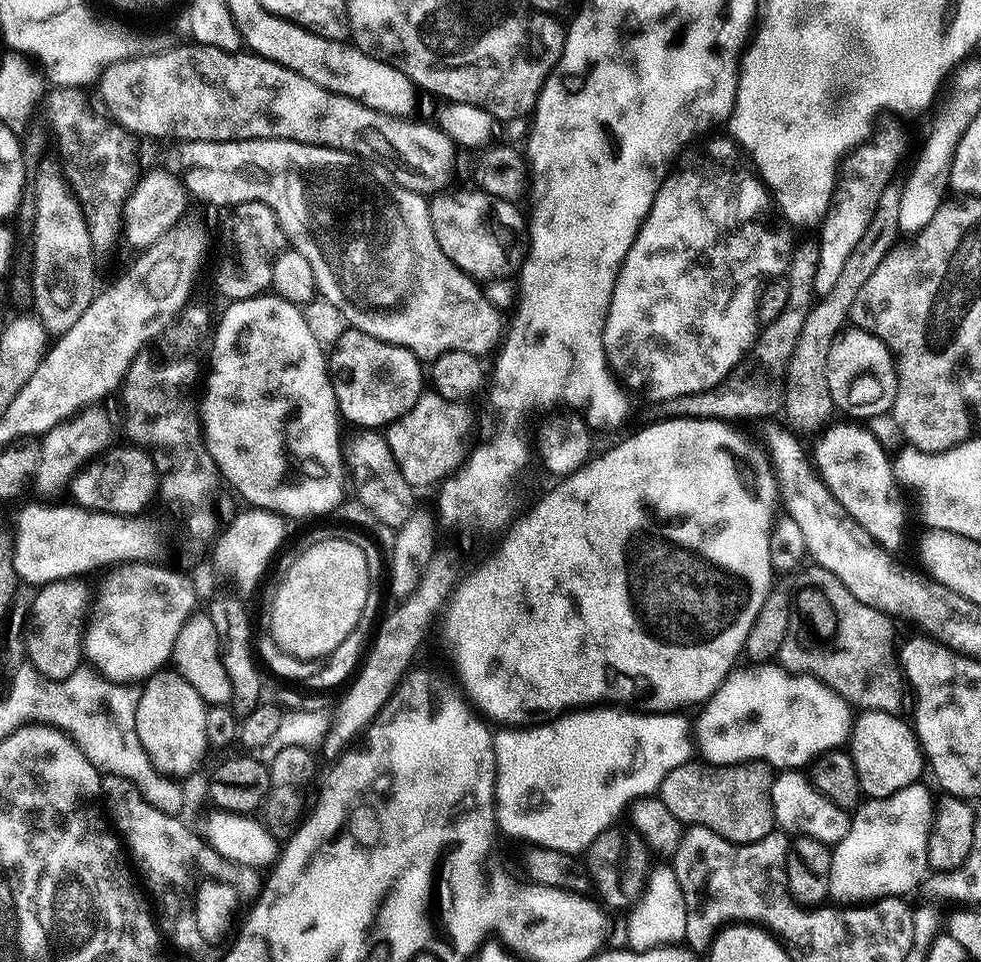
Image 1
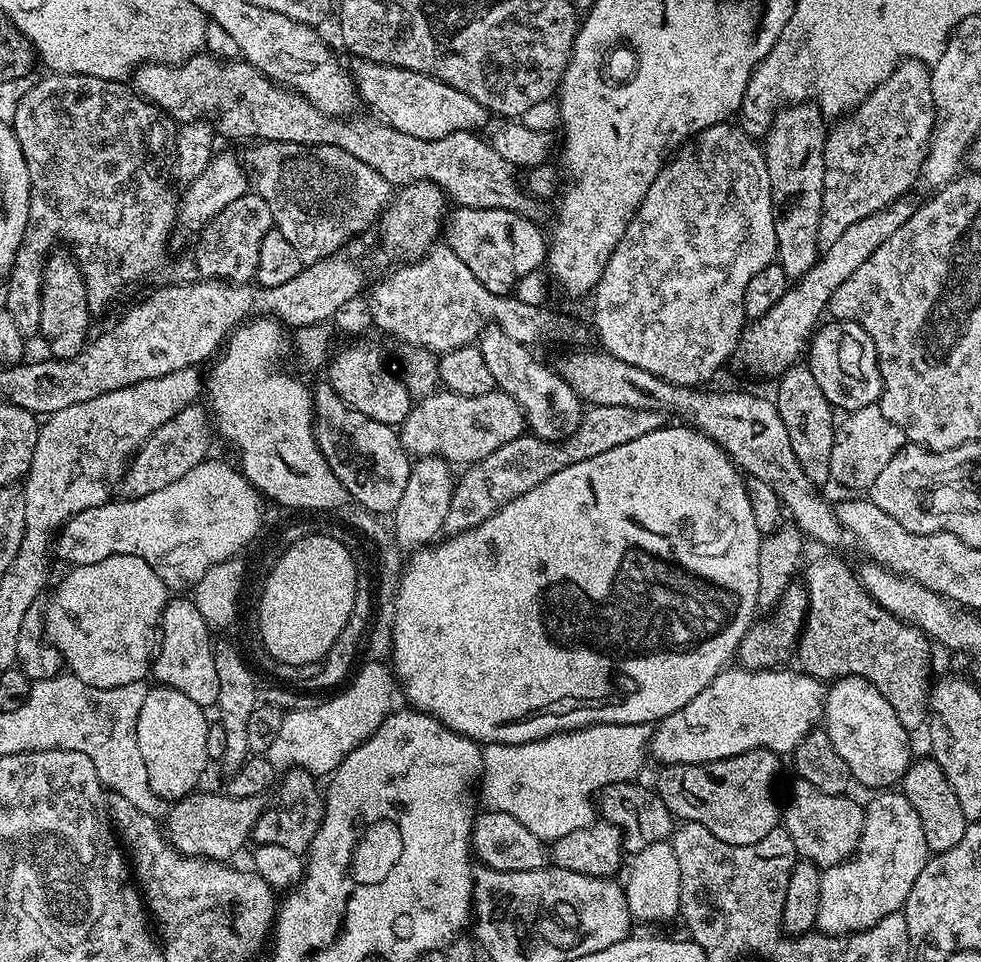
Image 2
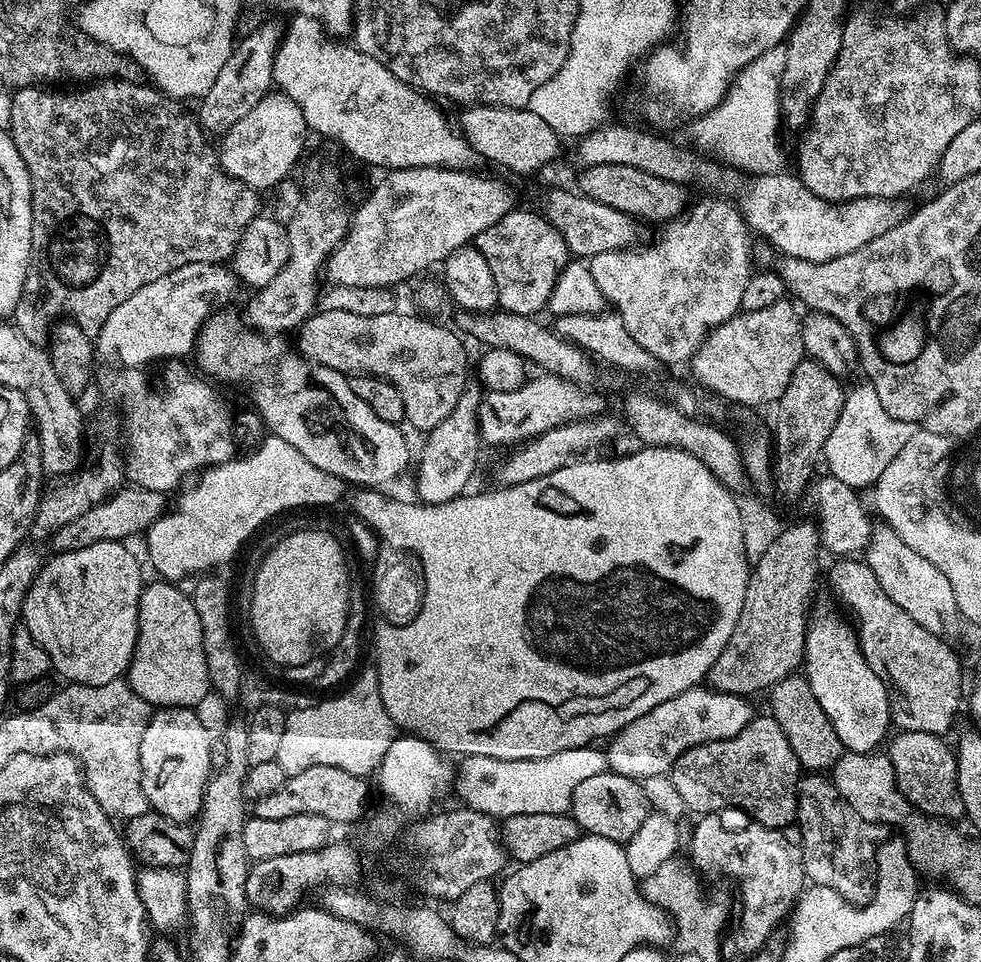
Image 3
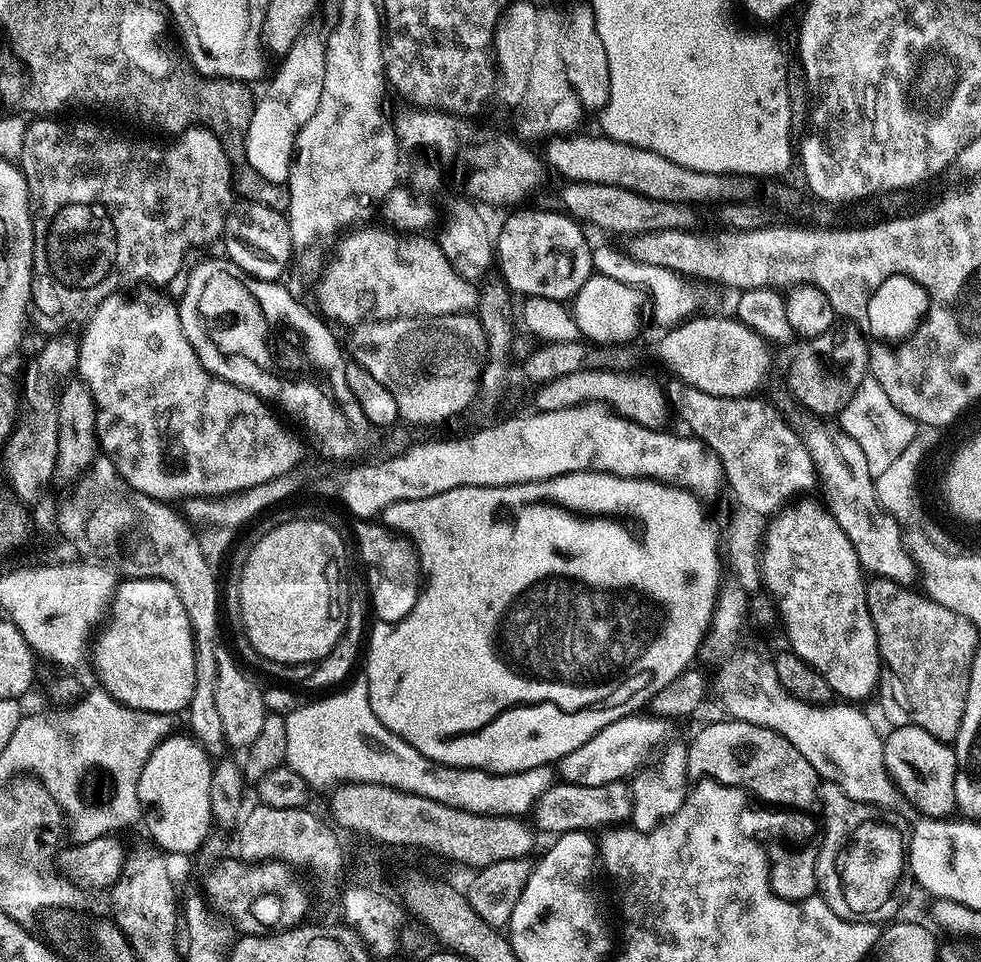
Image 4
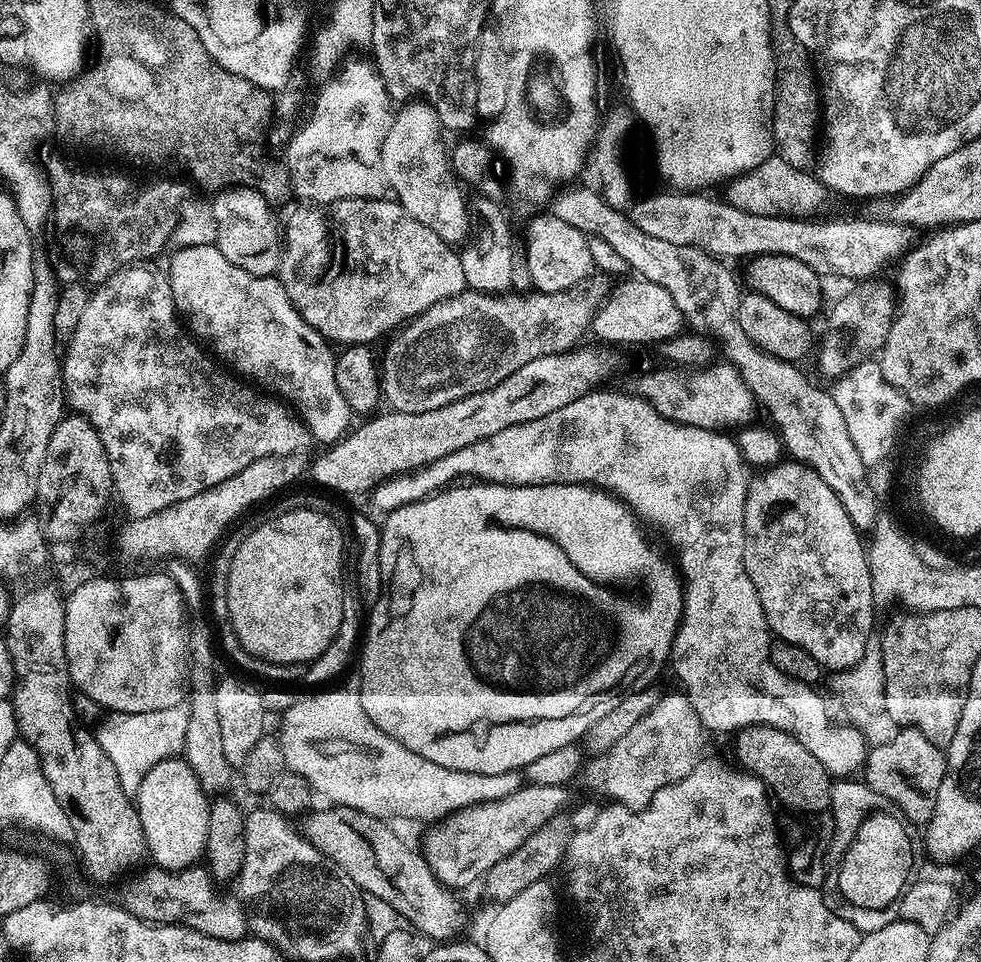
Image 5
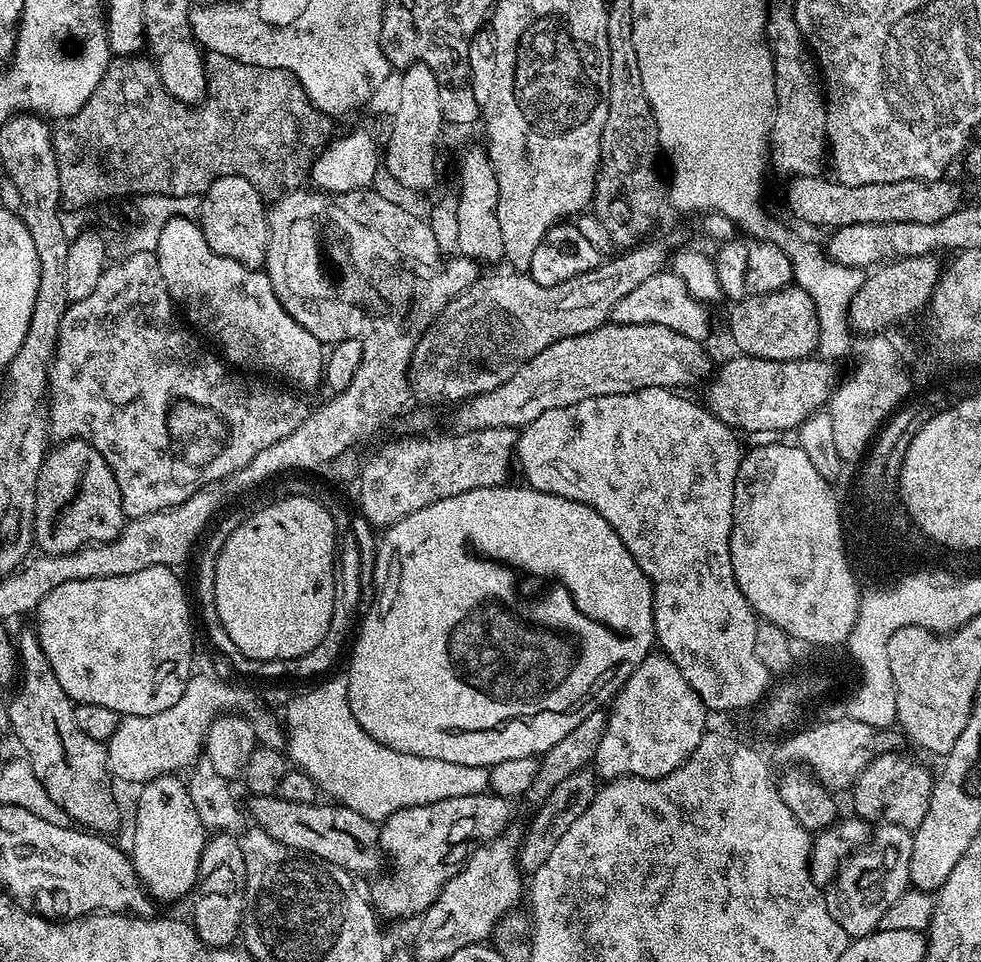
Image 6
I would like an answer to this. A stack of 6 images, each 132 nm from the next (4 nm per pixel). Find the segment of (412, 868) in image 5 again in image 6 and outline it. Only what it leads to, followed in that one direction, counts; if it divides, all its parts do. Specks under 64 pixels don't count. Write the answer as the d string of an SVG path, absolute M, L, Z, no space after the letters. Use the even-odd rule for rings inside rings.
M252 796L246 804L247 811L254 819L255 827L266 830L274 842L282 842L282 846L290 846L299 852L305 852L311 856L322 858L339 868L345 868L347 872L359 874L359 872L372 872L382 860L382 851L380 848L380 829L373 821L362 818L354 810L344 807L343 804L335 802L317 802L307 804L306 802L286 802L286 798L281 796Z

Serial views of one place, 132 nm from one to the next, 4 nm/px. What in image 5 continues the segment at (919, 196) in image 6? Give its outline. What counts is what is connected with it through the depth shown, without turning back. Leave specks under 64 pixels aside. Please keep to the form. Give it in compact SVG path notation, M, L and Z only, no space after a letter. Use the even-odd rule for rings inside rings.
M773 154L761 164L755 164L748 172L732 177L722 188L722 199L737 210L746 210L746 214L763 216L788 216L808 218L824 204L826 189L819 176L803 168L790 166L778 154Z

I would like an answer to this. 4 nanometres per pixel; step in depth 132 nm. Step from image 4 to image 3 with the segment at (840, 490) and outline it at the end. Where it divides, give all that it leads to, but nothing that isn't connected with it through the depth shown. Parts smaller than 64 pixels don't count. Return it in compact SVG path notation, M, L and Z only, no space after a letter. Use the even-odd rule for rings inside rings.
M884 522L873 527L872 537L862 556L874 578L878 578L878 586L882 586L890 599L897 606L902 606L902 610L906 610L906 614L910 614L918 626L941 638L953 638L959 634L962 617L946 574L942 574L942 570L938 570L938 566L934 566L934 562L930 562L918 550L910 550L910 546L906 546L906 542L894 534L891 524Z

